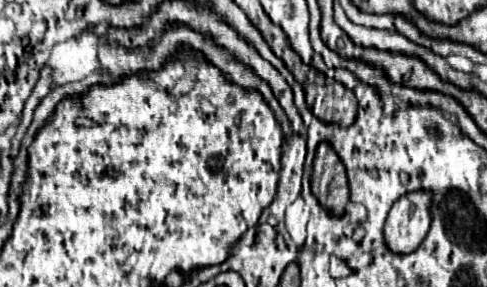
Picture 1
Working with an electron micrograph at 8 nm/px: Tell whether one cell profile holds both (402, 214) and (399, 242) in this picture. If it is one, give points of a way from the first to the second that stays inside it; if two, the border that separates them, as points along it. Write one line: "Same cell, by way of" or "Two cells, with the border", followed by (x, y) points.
Same cell, by way of (402, 239)

